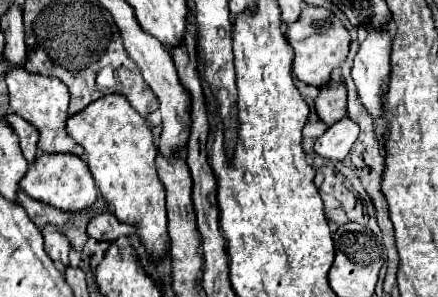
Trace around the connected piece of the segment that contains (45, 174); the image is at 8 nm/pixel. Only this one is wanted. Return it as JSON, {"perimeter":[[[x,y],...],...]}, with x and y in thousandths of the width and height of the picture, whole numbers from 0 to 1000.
{"perimeter":[[[89,515],[43,623],[66,663],[75,663],[94,684],[107,684],[116,697],[130,697],[139,710],[153,710],[153,717],[194,710],[221,670],[217,609],[203,589],[199,556],[176,522],[158,522],[158,515],[139,515],[139,522]]]}

